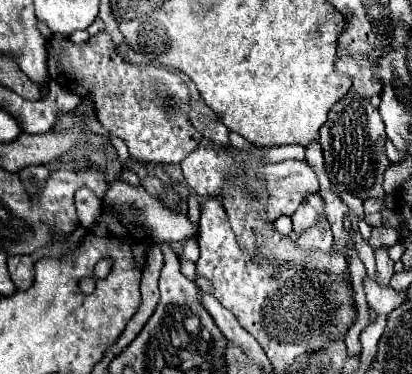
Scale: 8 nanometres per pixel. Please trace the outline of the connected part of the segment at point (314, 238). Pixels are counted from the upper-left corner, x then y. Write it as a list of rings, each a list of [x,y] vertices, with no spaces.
[[[326,216],[318,220],[318,226],[304,232],[300,236],[298,244],[302,244],[304,248],[310,248],[310,250],[318,250],[322,254],[330,254],[330,250],[332,250],[332,232],[330,232],[330,224],[328,224]]]

